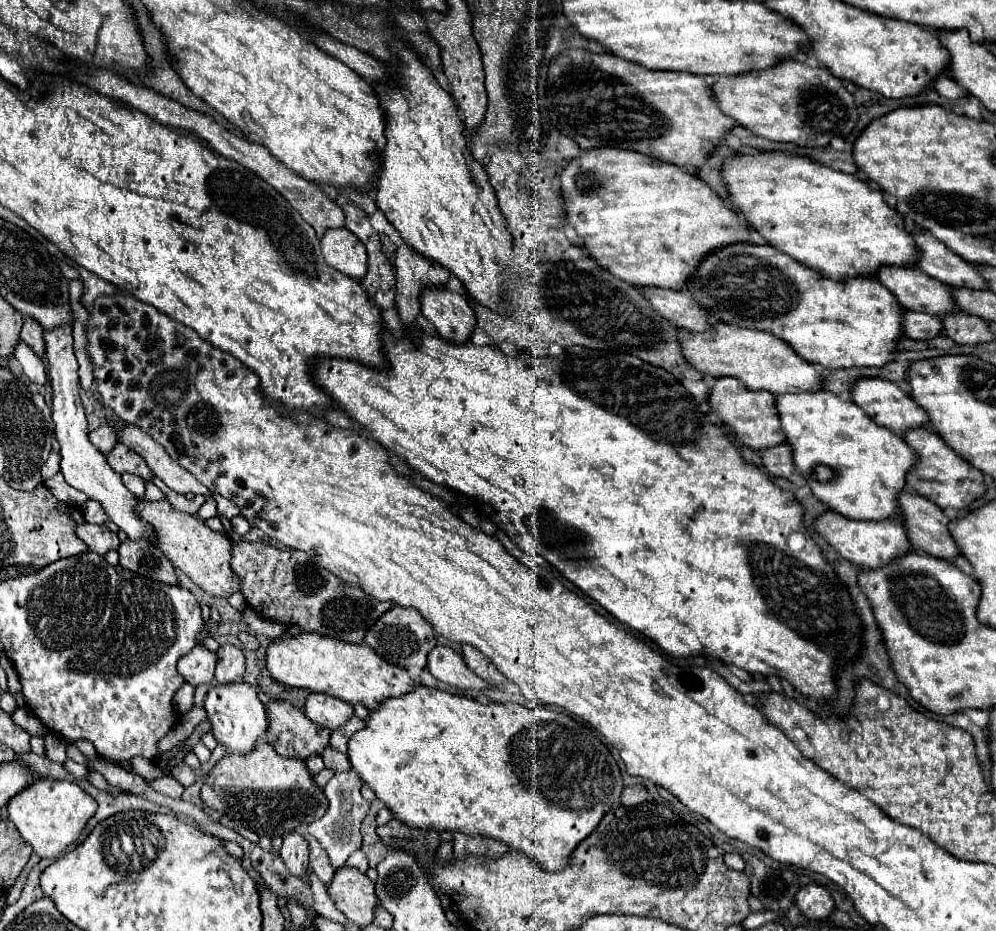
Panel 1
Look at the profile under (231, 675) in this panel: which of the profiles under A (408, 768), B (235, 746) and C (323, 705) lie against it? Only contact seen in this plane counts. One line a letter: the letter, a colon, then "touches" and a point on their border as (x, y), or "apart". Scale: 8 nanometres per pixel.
A: apart
B: touches (227, 683)
C: apart

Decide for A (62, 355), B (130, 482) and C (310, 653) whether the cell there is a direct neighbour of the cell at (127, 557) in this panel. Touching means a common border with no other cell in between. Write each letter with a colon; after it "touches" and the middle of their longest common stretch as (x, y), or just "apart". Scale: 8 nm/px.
A: touches (140, 539)
B: apart
C: apart

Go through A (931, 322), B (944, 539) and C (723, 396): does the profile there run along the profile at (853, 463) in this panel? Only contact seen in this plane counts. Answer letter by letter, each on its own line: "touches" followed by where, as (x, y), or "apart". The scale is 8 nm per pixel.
A: apart
B: touches (898, 503)
C: touches (780, 420)

